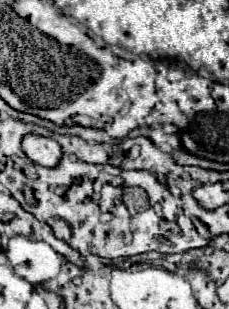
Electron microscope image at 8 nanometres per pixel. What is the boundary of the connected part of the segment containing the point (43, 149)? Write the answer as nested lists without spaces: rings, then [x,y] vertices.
[[[26,134],[26,138],[22,138],[22,150],[32,162],[40,166],[56,166],[62,156],[60,144],[54,138],[38,134]]]

